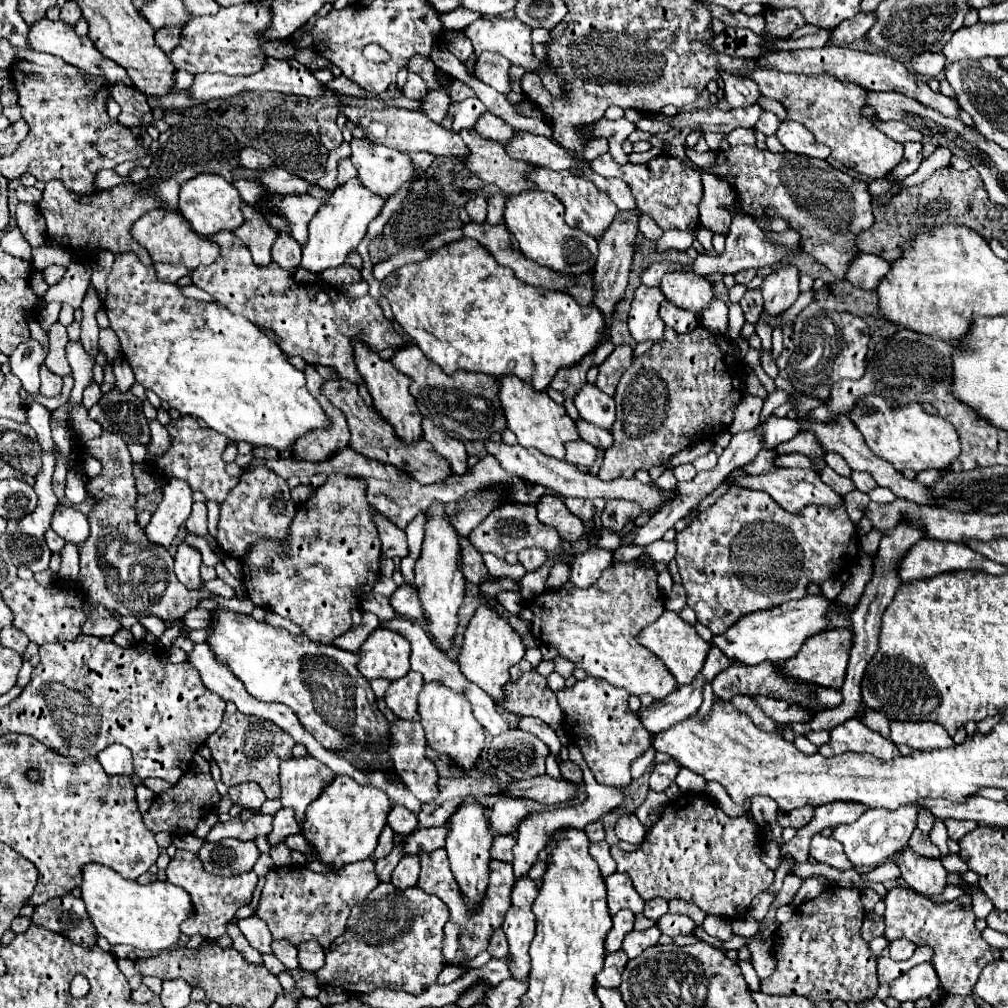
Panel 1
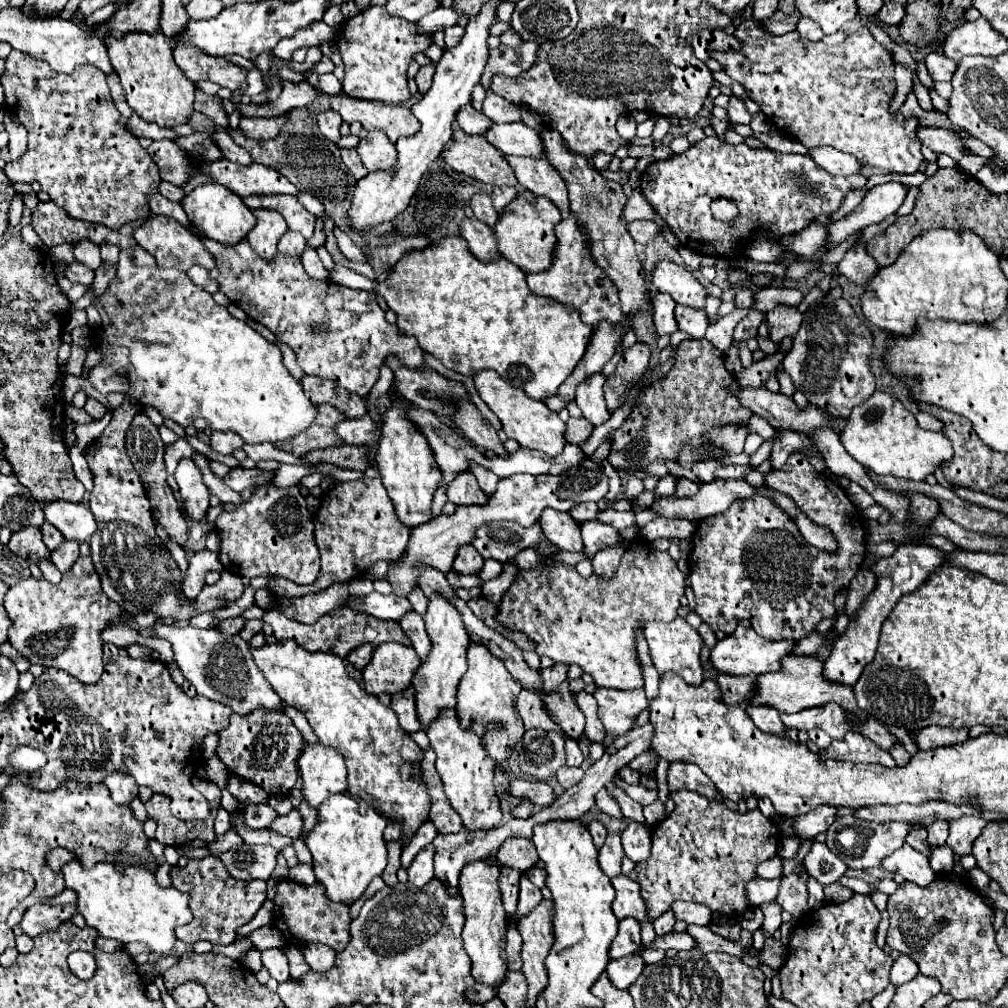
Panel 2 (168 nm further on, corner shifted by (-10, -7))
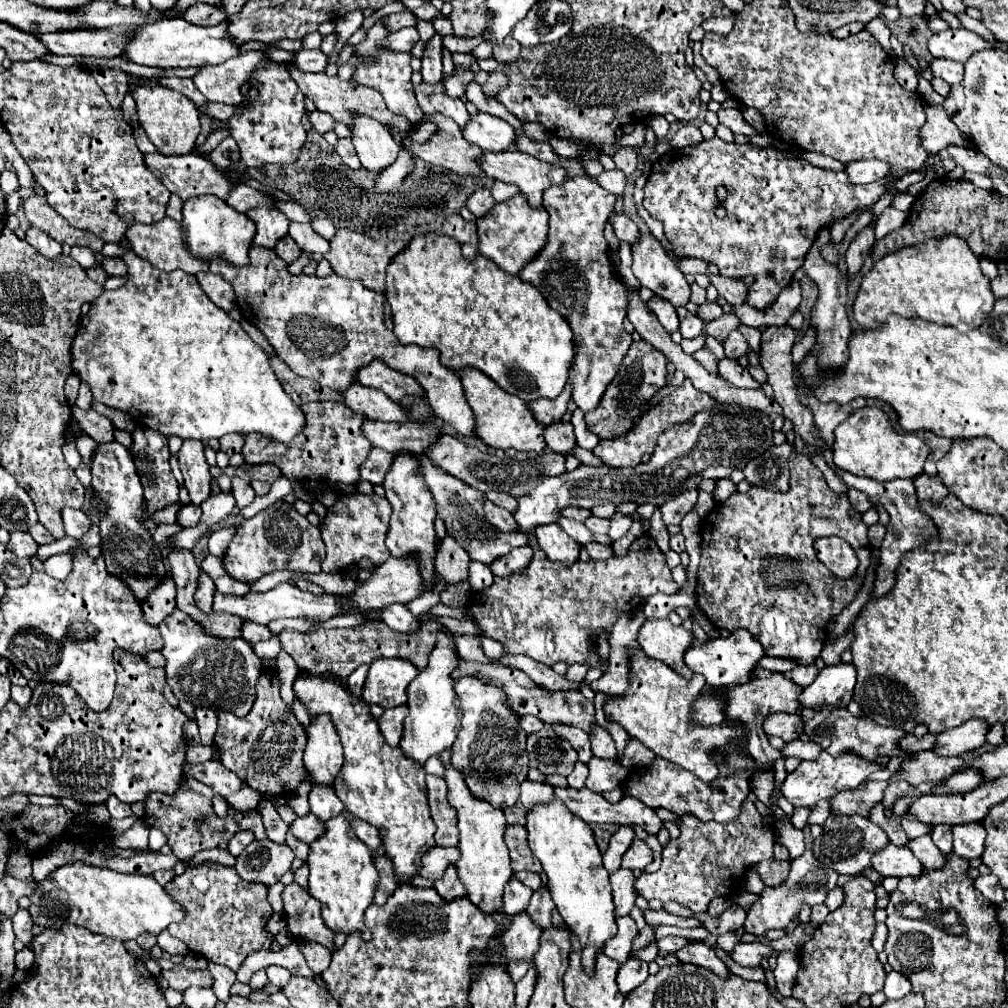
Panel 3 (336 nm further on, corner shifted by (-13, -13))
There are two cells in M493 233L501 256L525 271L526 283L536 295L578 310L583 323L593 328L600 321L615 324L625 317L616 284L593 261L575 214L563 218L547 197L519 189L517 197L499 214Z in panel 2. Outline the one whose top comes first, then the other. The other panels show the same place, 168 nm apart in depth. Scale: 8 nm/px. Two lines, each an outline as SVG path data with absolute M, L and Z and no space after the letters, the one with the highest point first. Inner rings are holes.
M519 189L517 197L508 204L504 212L499 214L498 222L493 228L496 234L497 248L505 260L512 261L525 273L542 273L552 266L553 252L556 251L556 225L563 221L560 209L553 201L544 196Z
M575 214L563 218L556 225L557 247L553 252L552 266L542 273L526 273L526 283L530 291L548 300L555 300L578 310L583 323L596 328L600 321L606 320L609 324L618 323L625 317L622 312L621 301L616 284L603 273L599 265L593 261L588 250L586 238L579 230L578 219Z

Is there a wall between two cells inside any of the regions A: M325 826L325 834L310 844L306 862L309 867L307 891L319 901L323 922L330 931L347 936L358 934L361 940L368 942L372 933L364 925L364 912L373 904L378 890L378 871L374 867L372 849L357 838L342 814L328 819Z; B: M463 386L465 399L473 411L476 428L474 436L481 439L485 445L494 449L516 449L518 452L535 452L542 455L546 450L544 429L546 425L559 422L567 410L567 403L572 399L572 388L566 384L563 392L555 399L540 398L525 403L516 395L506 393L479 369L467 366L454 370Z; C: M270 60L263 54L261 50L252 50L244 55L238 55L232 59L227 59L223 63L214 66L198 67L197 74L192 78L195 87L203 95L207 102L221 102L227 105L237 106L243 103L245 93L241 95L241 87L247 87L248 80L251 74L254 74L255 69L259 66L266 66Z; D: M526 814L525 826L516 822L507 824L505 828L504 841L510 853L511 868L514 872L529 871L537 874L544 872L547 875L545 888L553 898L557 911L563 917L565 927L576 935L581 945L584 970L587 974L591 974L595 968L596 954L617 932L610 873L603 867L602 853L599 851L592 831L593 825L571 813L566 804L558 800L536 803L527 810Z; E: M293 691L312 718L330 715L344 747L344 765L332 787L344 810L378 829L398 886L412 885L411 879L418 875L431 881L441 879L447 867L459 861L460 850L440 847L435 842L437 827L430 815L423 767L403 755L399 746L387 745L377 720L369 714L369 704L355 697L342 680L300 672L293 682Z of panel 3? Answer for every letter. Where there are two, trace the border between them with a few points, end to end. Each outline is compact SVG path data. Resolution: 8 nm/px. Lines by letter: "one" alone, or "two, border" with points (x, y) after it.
A: one
B: two, border (527, 403), (528, 410), (533, 417), (544, 426)
C: one
D: two, border (524, 826), (528, 846), (540, 863), (543, 871)
E: two, border (436, 846), (432, 847), (421, 858), (418, 871), (420, 874)

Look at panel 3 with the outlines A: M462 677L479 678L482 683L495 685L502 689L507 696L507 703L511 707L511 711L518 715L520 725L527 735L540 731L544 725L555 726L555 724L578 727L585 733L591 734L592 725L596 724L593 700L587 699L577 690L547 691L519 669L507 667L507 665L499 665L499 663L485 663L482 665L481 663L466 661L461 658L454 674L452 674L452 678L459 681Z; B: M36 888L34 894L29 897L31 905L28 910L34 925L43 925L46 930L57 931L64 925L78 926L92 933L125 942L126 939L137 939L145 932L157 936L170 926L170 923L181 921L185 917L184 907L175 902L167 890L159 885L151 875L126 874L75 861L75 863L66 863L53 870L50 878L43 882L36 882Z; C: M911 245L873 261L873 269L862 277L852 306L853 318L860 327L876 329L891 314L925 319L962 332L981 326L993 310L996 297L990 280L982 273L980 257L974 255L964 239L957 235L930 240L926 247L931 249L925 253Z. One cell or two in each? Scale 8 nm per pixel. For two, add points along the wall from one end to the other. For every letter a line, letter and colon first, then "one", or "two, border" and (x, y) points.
A: two, border (519, 717), (524, 714), (532, 714), (544, 724)
B: one
C: one

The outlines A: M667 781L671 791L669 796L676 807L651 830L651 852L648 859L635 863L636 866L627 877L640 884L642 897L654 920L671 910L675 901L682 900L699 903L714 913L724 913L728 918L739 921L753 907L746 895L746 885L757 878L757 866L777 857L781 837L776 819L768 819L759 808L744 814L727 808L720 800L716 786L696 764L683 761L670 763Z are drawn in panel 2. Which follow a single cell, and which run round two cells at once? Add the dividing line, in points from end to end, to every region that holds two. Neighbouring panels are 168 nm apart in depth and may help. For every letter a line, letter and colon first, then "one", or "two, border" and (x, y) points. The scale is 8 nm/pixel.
A: two, border (671, 792), (686, 789), (705, 795), (709, 799), (719, 799)

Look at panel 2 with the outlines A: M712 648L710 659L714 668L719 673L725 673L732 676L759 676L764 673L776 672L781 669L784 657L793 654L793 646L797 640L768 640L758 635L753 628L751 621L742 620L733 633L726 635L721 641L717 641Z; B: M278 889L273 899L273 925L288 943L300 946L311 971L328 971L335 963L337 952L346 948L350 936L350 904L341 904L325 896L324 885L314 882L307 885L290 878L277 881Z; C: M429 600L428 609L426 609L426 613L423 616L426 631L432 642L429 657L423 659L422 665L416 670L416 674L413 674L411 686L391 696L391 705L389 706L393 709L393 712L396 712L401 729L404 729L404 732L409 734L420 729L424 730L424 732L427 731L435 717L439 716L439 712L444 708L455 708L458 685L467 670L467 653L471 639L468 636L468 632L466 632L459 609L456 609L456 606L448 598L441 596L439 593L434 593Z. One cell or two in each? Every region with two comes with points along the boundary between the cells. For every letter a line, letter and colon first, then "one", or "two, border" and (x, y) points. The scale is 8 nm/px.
A: one
B: two, border (300, 947), (307, 942), (320, 942), (331, 947), (336, 952)
C: two, border (411, 685), (415, 698), (416, 717), (421, 728)

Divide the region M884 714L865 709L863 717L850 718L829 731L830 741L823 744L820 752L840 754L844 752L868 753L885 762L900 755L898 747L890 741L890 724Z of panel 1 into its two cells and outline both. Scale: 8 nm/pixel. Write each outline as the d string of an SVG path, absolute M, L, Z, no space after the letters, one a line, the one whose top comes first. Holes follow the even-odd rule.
M865 709L863 717L861 717L861 722L863 722L865 726L868 726L871 730L878 731L880 736L887 739L890 739L890 721L884 714L870 709Z
M858 717L842 722L829 733L830 741L820 748L820 752L824 756L844 752L868 753L880 758L880 760L889 762L901 754L892 741L880 736L878 731L865 726Z

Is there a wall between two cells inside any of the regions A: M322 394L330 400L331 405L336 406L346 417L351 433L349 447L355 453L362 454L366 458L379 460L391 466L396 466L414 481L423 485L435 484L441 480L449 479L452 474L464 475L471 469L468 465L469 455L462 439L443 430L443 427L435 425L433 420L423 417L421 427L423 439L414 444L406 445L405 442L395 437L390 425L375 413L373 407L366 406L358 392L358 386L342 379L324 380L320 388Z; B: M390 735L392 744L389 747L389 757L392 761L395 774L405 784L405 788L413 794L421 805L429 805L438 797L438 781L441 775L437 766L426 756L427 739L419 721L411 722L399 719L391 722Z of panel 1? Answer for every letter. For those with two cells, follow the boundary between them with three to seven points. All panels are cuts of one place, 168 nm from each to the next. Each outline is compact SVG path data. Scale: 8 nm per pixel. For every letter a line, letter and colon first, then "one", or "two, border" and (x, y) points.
A: two, border (423, 439), (447, 461), (453, 473)
B: one

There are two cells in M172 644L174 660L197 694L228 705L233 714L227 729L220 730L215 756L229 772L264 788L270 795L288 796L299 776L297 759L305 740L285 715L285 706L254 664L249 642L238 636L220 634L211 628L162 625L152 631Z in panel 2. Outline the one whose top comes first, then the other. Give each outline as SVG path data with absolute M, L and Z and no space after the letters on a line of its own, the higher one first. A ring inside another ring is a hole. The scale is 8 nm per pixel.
M166 625L153 630L152 634L172 644L173 661L200 696L228 705L233 714L237 715L245 716L255 713L256 710L285 712L280 697L272 691L270 684L254 664L249 642L241 637L223 635L211 628L177 628Z
M256 710L248 715L232 714L227 729L220 730L215 756L229 772L264 788L270 795L288 796L299 776L297 759L303 753L305 740L285 712Z

